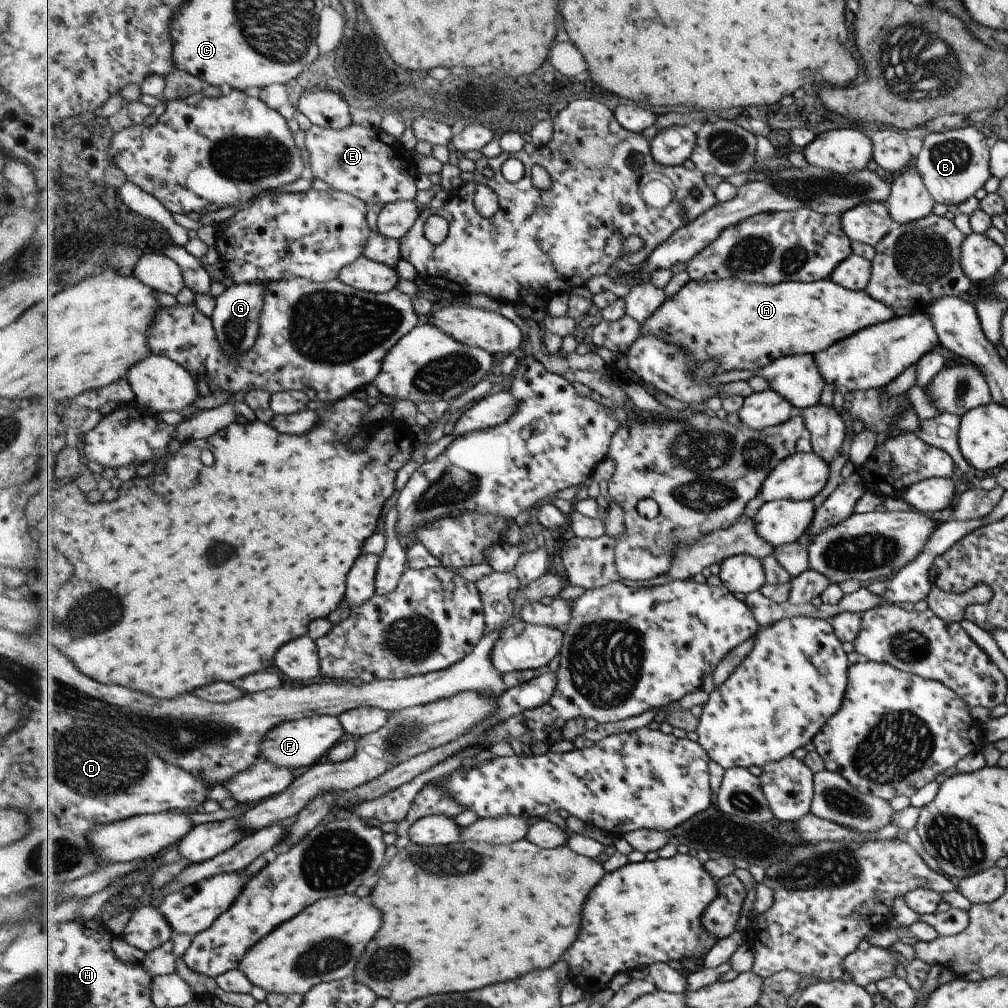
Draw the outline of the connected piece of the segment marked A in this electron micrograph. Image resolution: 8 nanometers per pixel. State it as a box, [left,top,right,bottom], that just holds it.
[641,278,895,372]

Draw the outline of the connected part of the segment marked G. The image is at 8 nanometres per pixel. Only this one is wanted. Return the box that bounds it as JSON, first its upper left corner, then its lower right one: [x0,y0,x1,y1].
[211,282,266,358]

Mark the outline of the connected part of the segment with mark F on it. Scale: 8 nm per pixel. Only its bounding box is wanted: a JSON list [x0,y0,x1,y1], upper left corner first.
[259,716,346,772]

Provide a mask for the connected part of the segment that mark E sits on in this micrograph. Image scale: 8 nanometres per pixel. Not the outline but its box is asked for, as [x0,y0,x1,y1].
[305,124,418,205]

